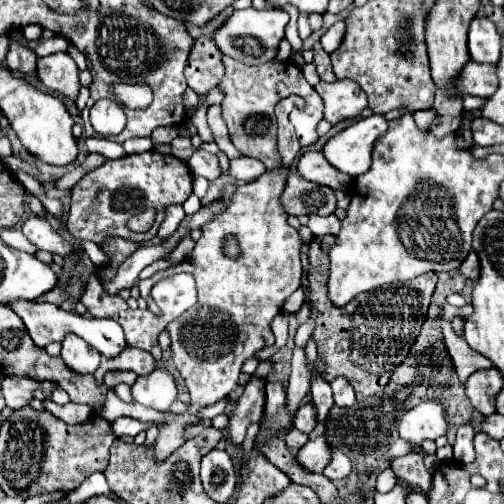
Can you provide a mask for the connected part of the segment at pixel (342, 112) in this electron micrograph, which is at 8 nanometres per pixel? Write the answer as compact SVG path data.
M319 81L315 85L315 91L321 95L325 105L323 119L329 121L331 125L337 125L345 119L355 119L367 107L363 89L359 89L359 85L355 85L353 81L335 81L335 83Z

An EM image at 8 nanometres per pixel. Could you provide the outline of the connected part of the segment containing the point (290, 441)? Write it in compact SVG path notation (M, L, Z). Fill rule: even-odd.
M291 429L291 433L287 435L287 447L289 447L289 449L293 449L293 451L301 449L307 441L309 441L309 437L307 437L305 433L299 433L297 429Z

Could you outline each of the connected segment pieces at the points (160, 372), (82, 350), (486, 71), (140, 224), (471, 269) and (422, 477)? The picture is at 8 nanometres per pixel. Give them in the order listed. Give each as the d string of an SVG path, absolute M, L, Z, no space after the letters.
M159 343L153 345L151 355L157 359L157 369L147 377L137 379L137 383L131 387L131 397L133 397L133 401L137 401L145 407L151 407L157 411L167 411L171 407L171 403L177 399L177 387L175 387L173 377L163 369Z
M65 337L61 357L63 357L63 363L73 373L79 373L79 375L95 373L95 369L99 367L99 361L101 361L99 353L95 353L95 349L91 349L91 345L87 345L79 337Z
M469 61L457 81L457 87L467 95L479 95L479 97L491 97L497 87L499 79L495 73L495 65L489 63L475 63Z
M145 209L143 213L131 217L131 219L127 221L127 227L129 227L131 231L147 231L147 229L153 227L153 223L155 223L155 215L157 215L155 209Z
M471 251L471 253L467 255L467 259L465 259L465 261L463 261L463 265L459 267L459 271L461 271L467 279L477 281L479 271L481 271L481 265L479 265L479 257L477 257L477 253L475 253L475 251Z
M405 455L405 457L397 457L393 459L391 465L393 473L399 475L403 481L413 483L413 485L421 485L421 489L427 493L427 485L431 485L431 477L433 473L429 469L425 469L423 465L423 457L421 455Z

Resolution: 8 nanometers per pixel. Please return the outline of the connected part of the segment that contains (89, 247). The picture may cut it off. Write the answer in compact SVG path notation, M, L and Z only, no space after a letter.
M81 241L81 247L83 247L83 251L89 255L89 259L93 261L95 267L105 267L105 265L111 261L111 257L109 257L101 247L97 247L97 245L91 243L91 241Z

